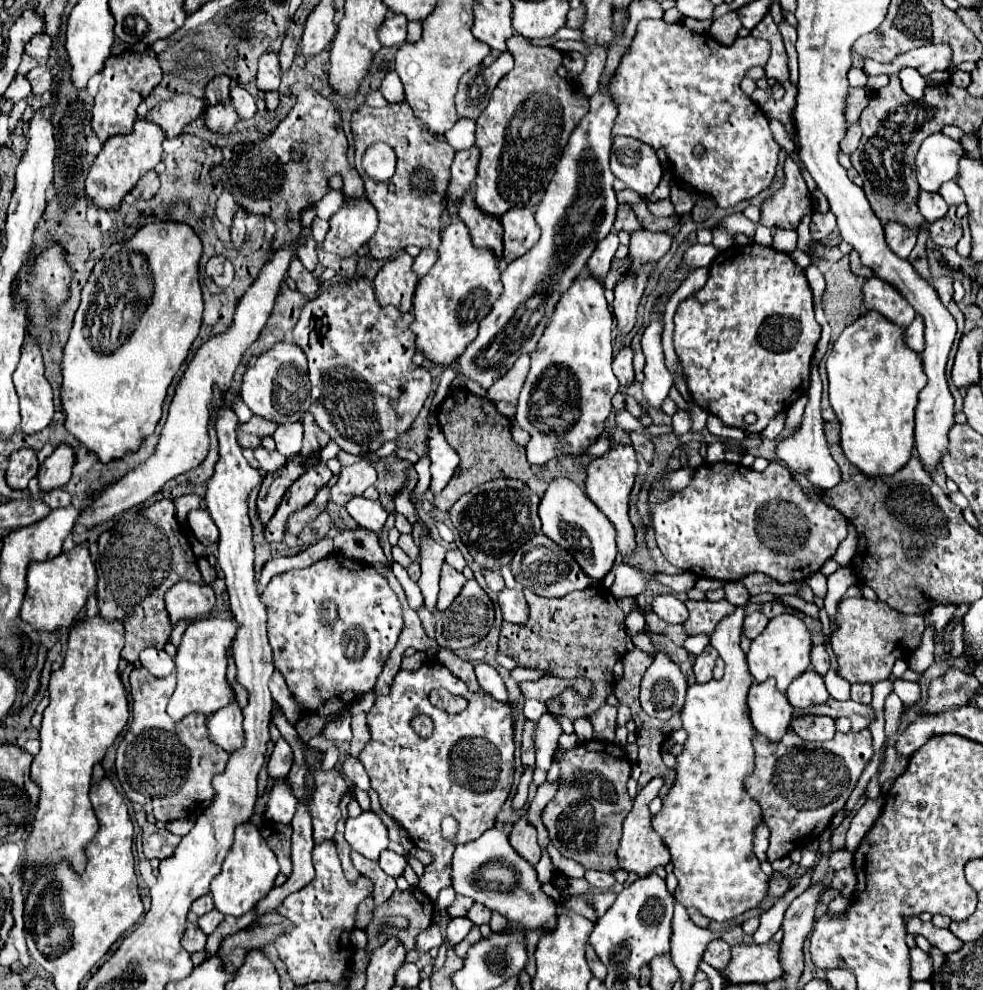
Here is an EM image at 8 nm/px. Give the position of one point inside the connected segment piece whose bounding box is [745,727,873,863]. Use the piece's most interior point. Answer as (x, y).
(800, 785)

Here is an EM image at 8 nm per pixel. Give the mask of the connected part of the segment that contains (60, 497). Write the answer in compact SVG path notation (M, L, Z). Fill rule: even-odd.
M53 489L53 491L47 491L47 493L39 493L39 501L47 503L51 509L59 509L59 507L65 507L69 505L73 499L69 493L65 493L63 489Z

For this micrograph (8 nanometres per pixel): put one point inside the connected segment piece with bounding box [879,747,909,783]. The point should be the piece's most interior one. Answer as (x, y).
(894, 765)

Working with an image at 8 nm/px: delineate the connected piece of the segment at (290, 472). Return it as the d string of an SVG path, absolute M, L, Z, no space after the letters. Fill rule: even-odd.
M301 455L289 459L287 467L283 471L271 473L263 479L261 489L259 489L259 497L257 497L257 513L259 513L259 519L263 525L267 525L269 519L273 517L273 513L275 513L277 505L281 503L281 497L289 489L289 485L301 473L305 473L305 469L299 463L301 463Z

